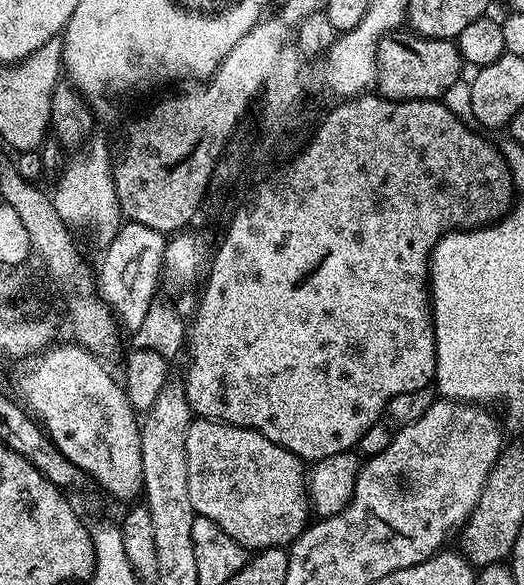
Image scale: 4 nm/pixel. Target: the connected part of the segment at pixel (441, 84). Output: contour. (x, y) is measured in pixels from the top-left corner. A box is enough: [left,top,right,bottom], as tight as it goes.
[376,33,464,100]

